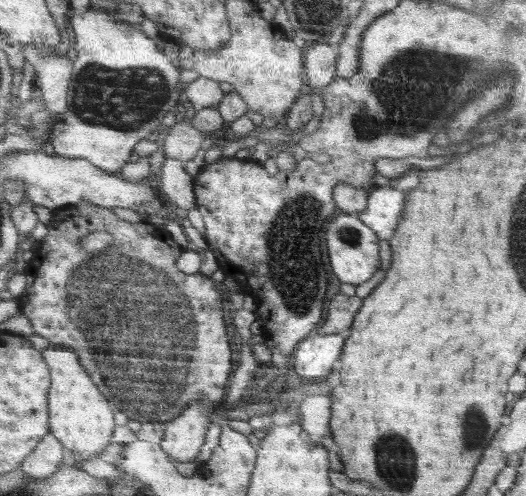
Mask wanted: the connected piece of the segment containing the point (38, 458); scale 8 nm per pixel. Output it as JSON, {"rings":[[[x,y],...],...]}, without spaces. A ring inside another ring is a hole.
{"rings":[[[51,431],[25,461],[25,471],[35,478],[50,478],[56,475],[62,467],[61,463],[64,463],[66,450],[65,445]]]}

